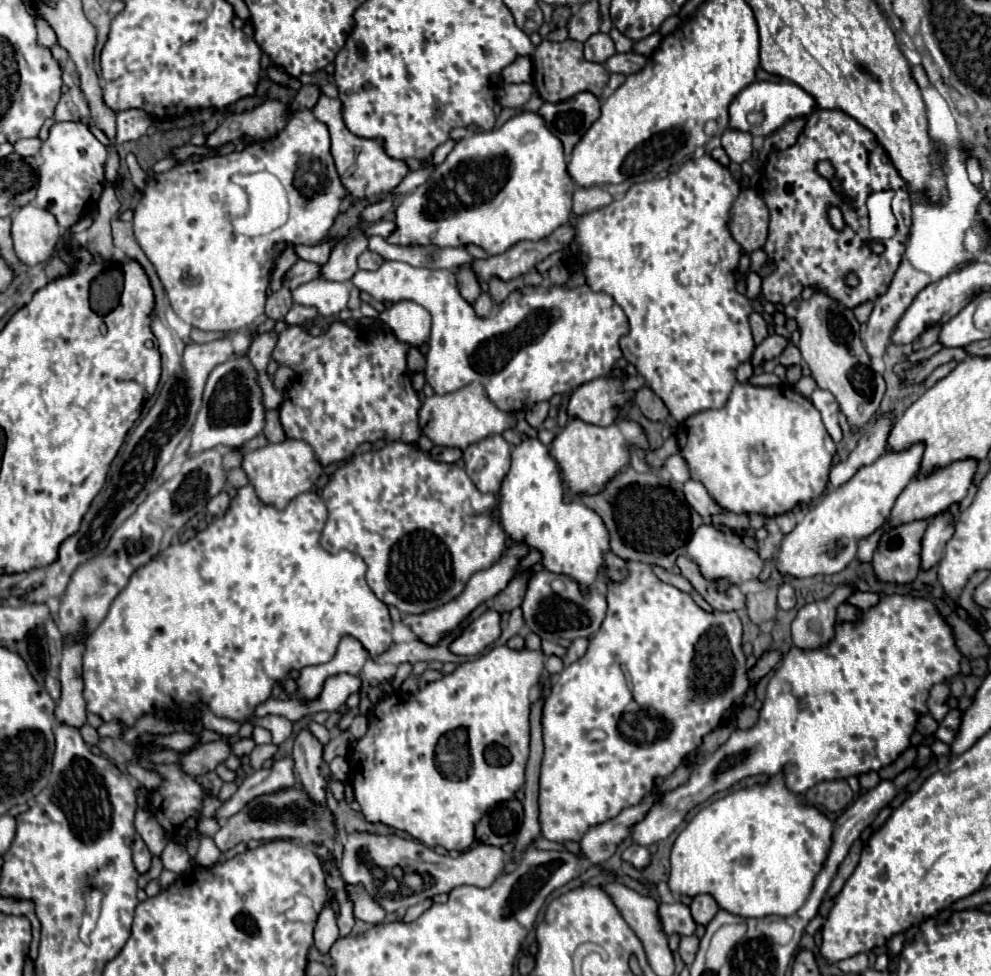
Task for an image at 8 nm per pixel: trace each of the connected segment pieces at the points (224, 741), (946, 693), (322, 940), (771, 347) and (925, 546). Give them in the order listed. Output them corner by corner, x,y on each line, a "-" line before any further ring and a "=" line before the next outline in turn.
222,736
216,742
206,742
206,744
194,746
190,752
186,752
186,756
182,758
180,764
188,774
200,776
210,770
216,770
216,766
222,764
230,756
230,752
232,752
230,742
226,736
=
934,686
930,690
930,698
928,698
928,710
934,716
934,720
940,722
940,718
944,718
944,714
948,714
950,706
948,706
948,698
950,698
950,688
948,686
=
324,908
314,926
314,946
318,948
320,954
328,954
328,950
332,948
336,940
338,940
336,914
332,908
=
772,334
772,336
764,338
764,342
756,346
756,350
754,350
752,358
750,358
752,364
760,366
766,360
778,358
782,354
782,350
788,346
788,342
790,342
790,338
784,338
784,336
778,336
778,334
=
942,512
934,516
926,528
922,538
922,568
928,570
940,562
946,542
954,534
954,516
950,512

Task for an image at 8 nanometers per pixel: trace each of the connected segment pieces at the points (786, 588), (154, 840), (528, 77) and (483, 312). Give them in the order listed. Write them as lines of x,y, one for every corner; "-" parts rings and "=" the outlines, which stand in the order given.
782,584
780,590
778,590
778,606
782,610
792,610
796,604
796,594
794,594
794,588
790,584
=
138,808
138,812
135,814
134,825
136,832
142,836
142,840
150,848
150,852
154,856
160,856
164,846
166,846
166,842
168,842
168,836
162,830
162,826
156,822
156,818
148,810
=
528,56
516,58
510,66
502,70
502,78
506,84
531,83
533,76
532,60
=
482,292
480,298
474,302
474,308
476,308
476,314
478,316
490,316
492,310
494,310
494,302
490,298
488,292

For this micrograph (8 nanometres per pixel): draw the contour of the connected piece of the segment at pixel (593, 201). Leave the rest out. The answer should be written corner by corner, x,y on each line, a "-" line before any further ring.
590,186
590,188
576,188
574,192
574,214
582,216
582,214
588,214
592,210
598,210
598,208
604,208
612,202
612,196
604,190
604,188
596,188
596,186

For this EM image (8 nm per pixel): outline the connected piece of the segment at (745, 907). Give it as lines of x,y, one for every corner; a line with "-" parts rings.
774,776
766,786
744,788
712,802
690,820
672,848
668,886
676,894
712,894
720,908
746,918
762,918
770,914
792,916
806,902
830,844
832,822
820,810
804,806
802,796
792,794
784,786
782,776

